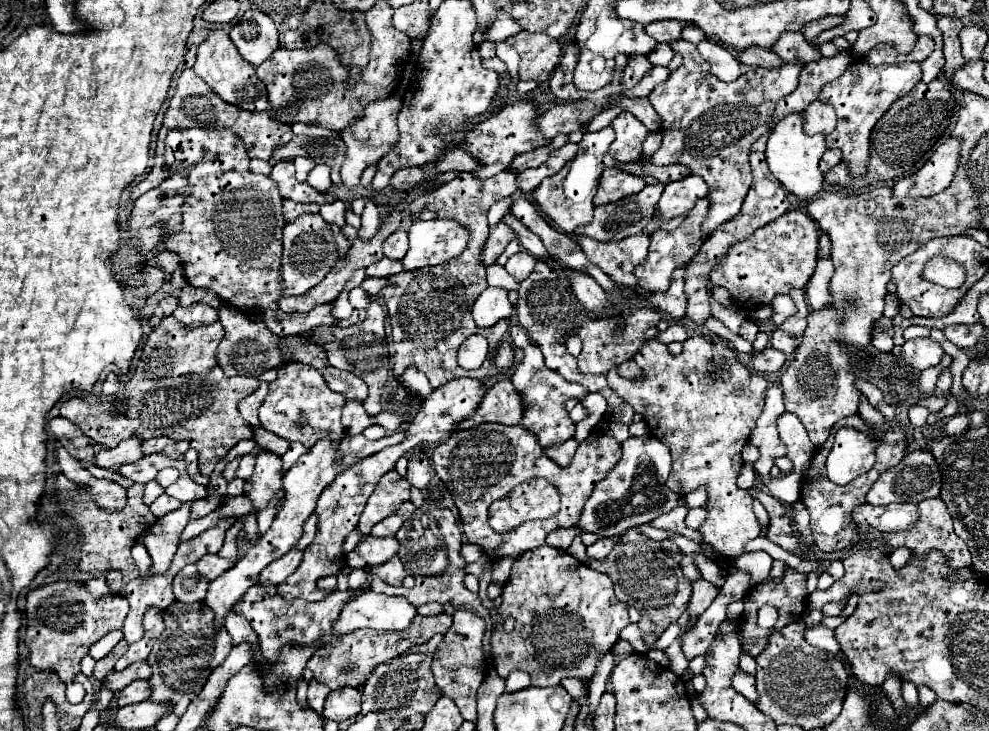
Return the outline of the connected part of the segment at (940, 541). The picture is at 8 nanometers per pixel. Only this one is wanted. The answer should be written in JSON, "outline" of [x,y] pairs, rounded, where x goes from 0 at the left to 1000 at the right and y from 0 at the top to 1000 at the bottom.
{"outline":[[[949,680],[935,683],[935,685],[929,688],[929,702],[931,702],[931,710],[929,710],[927,721],[919,724],[919,726],[909,726],[909,729],[895,729],[893,743],[897,748],[901,748],[901,754],[905,754],[909,748],[917,748],[927,762],[935,762],[939,754],[945,751],[945,754],[951,754],[958,762],[960,776],[964,776],[964,778],[982,776],[982,756],[980,756],[978,746],[974,746],[974,740],[970,735],[966,735],[964,713],[962,713],[962,705],[958,702],[956,688]]]}

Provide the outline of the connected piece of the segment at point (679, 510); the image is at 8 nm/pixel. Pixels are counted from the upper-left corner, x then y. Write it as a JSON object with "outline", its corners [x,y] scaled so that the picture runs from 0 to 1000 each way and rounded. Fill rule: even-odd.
{"outline":[[[683,694],[680,699],[666,705],[666,707],[664,707],[662,713],[658,713],[656,718],[658,718],[658,721],[666,721],[666,724],[674,724],[674,726],[683,726],[683,729],[687,729],[687,732],[693,732],[693,735],[701,737],[701,740],[709,740],[707,726],[699,726],[699,724],[693,721],[693,715],[691,715],[693,705],[695,705],[695,696],[693,696],[693,694]]]}

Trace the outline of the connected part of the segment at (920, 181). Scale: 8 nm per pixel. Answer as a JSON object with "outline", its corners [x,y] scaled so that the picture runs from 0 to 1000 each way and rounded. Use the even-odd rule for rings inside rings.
{"outline":[[[956,190],[956,196],[943,209],[941,220],[931,228],[921,242],[913,242],[905,248],[903,264],[905,269],[941,269],[953,259],[958,259],[964,248],[968,218],[970,218],[970,190]]]}

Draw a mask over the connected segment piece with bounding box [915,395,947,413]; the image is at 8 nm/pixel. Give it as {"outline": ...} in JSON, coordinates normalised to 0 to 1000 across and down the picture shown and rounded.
{"outline":[[[941,542],[937,546],[929,546],[926,554],[936,555],[941,565],[950,564],[957,554],[958,546],[956,543]]]}

